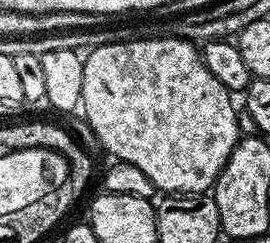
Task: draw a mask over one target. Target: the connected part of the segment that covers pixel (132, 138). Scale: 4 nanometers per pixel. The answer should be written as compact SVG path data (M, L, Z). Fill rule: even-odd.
M163 35L160 39L142 39L136 37L133 39L125 39L121 43L106 43L100 47L92 47L86 52L83 68L85 69L85 81L83 82L83 101L81 111L87 114L87 123L91 126L93 134L99 138L99 143L114 157L118 162L128 163L129 165L137 165L137 169L141 169L141 173L145 173L145 177L149 177L149 181L153 181L156 192L166 193L167 195L201 195L210 192L215 185L215 179L223 172L225 161L229 161L229 153L233 153L233 149L239 144L241 132L239 132L239 119L235 116L235 103L232 92L225 89L225 85L221 85L221 81L217 81L217 77L213 77L213 73L209 73L209 69L205 69L205 63L200 51L190 39L176 37L171 35Z

